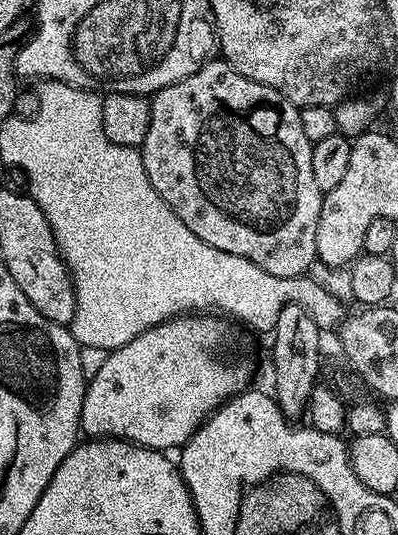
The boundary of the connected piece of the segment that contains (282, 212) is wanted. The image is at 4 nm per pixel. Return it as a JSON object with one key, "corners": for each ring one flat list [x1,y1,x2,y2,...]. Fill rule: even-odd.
{"corners":[[223,58,209,59,194,74,158,90,150,100,152,109,150,110,150,130,146,130,146,138,143,144,139,145,140,157,146,166,146,174,150,178,150,186,158,190,162,202,202,238,214,250,226,250,226,254,238,254,238,258,246,258,254,262,254,266,262,266,266,274,274,274,278,278,293,280,295,276,305,275,309,271,308,267,317,263,316,235,318,234,318,218,322,210,324,201,322,193,318,190,314,182,314,169,310,167,313,144,306,138,306,133,302,131,302,118,300,109,291,104,284,95,270,86,262,86,262,82,254,82,238,70,231,68,227,60]]}

